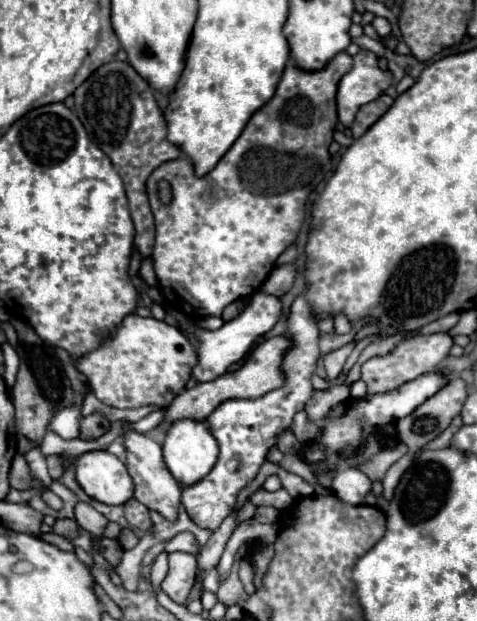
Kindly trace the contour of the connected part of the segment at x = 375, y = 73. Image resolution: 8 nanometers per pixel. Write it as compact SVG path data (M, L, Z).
M360 50L354 56L352 70L340 80L338 86L338 118L350 126L358 108L376 100L392 82L392 74L378 66L374 52Z

